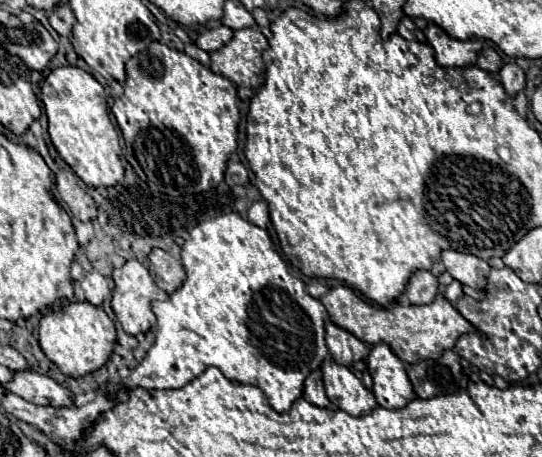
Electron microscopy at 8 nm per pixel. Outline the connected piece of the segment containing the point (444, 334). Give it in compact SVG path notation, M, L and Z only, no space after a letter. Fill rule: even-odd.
M338 285L338 287L332 287L320 301L326 307L330 319L338 327L354 333L358 339L370 345L376 345L380 341L388 343L392 351L406 363L420 363L424 359L440 359L446 349L454 349L458 337L474 331L474 325L466 321L458 313L458 309L448 299L444 299L444 295L438 295L428 305L394 303L388 309L388 307L380 307L366 301L364 297L356 295L356 291L346 285Z

